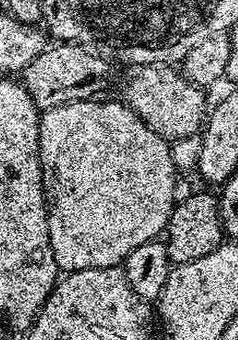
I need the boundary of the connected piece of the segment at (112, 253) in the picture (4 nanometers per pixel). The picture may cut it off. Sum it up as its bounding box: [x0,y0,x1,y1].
[39,100,177,274]

